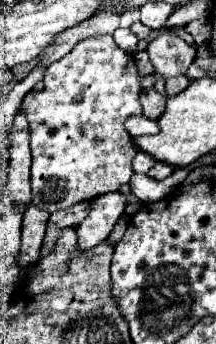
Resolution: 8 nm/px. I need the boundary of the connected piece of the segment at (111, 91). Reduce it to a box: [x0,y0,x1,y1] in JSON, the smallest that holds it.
[21,36,143,212]

